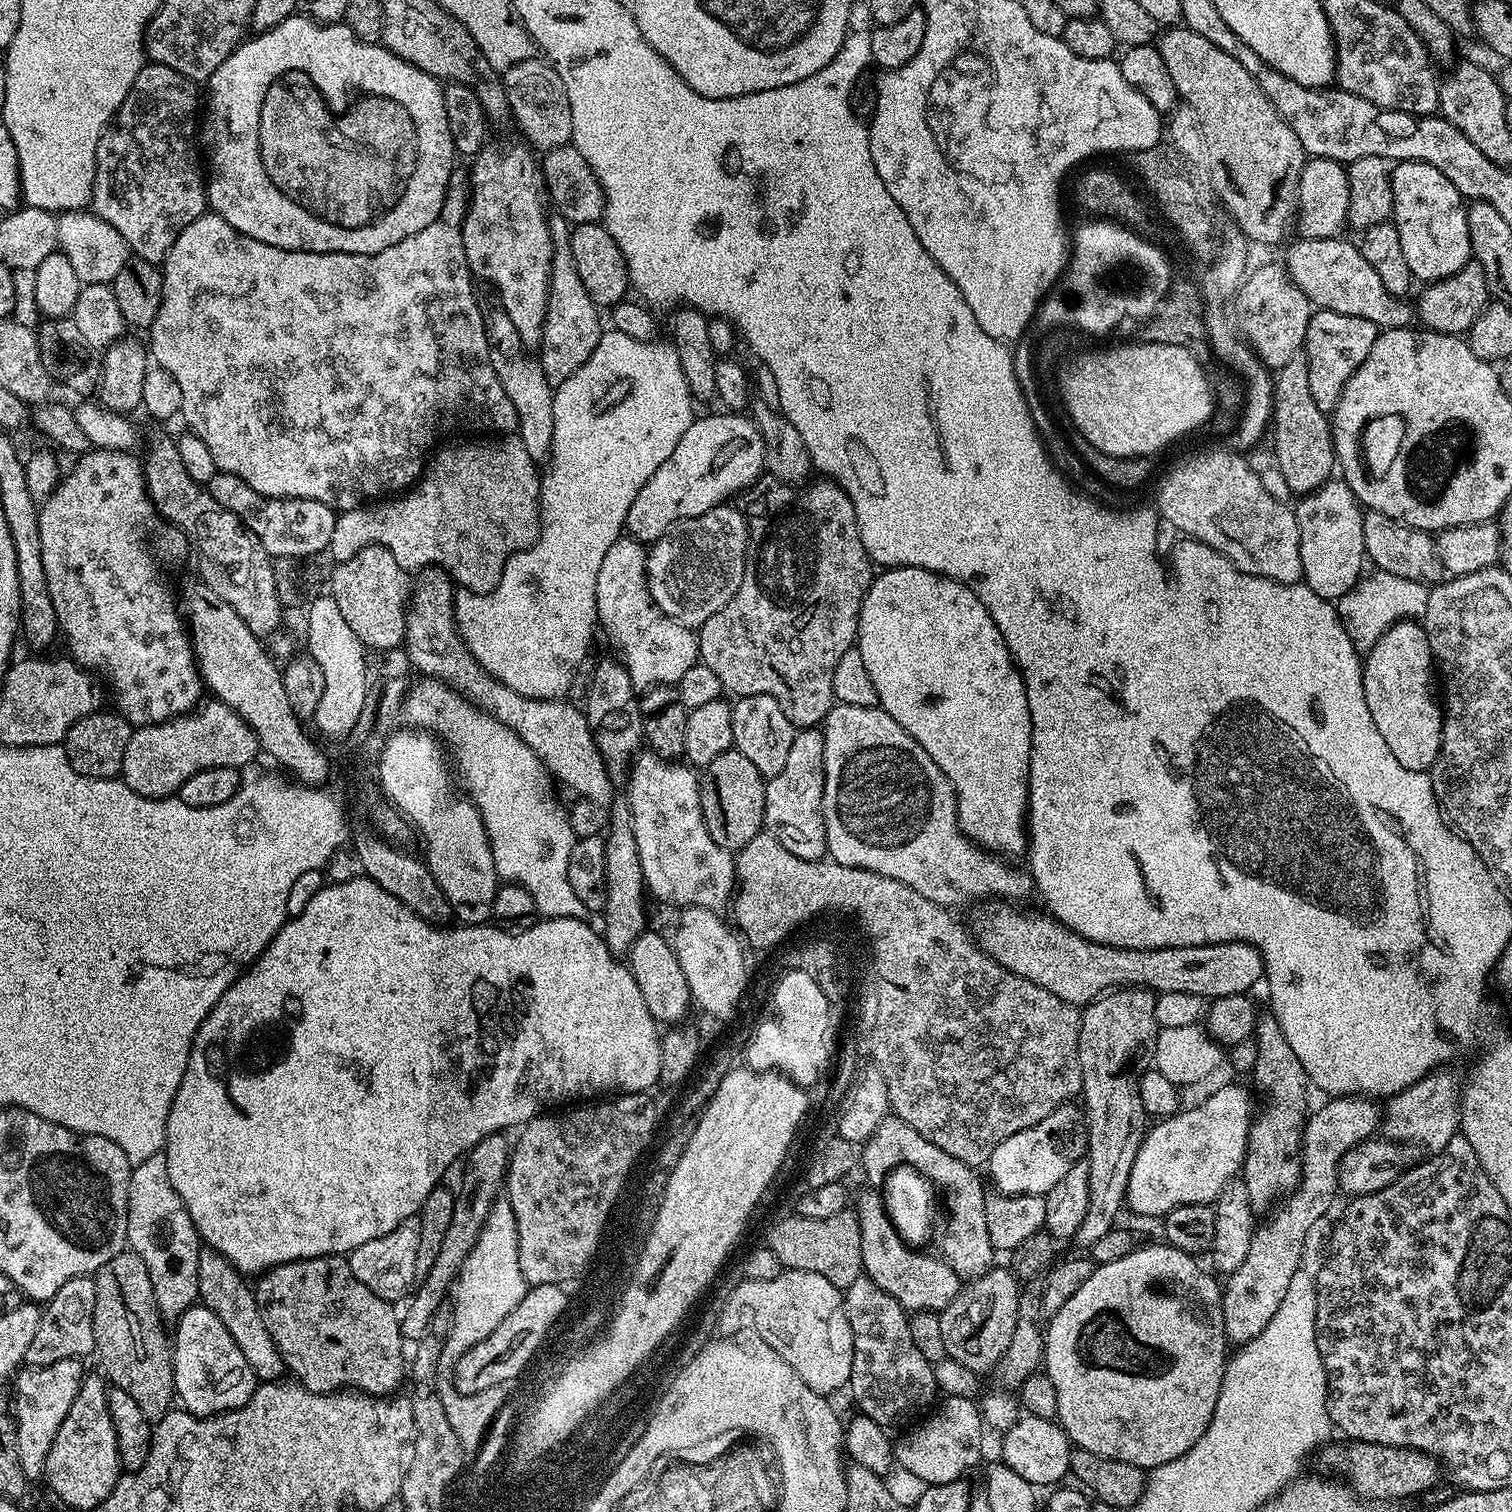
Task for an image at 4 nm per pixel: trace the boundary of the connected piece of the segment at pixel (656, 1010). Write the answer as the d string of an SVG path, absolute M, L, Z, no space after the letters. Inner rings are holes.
M645 930L634 942L631 952L627 953L626 963L634 974L634 982L638 982L638 990L642 990L642 998L646 1002L646 1010L664 1026L672 1026L693 1007L692 991L686 986L686 974L682 974L680 960L671 939L668 940L660 932Z

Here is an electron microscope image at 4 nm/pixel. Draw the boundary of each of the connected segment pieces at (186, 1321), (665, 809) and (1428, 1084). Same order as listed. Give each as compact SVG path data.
M194 1306L186 1310L186 1314L182 1314L180 1320L175 1321L174 1328L176 1328L176 1336L174 1332L171 1345L174 1386L176 1387L175 1399L179 1401L185 1412L191 1416L207 1418L240 1408L254 1395L258 1387L256 1375L250 1370L250 1362L246 1362L242 1350L238 1350L238 1342L230 1338L230 1330L226 1330L226 1326L218 1322L218 1314L214 1314L206 1307Z
M644 750L631 761L626 773L628 797L626 803L632 811L632 833L638 846L638 862L642 862L642 874L649 893L652 892L664 904L677 904L677 909L705 908L720 914L729 907L738 887L736 862L729 849L718 846L706 830L700 805L700 782L697 773L684 762L673 762Z
M1437 1070L1423 1076L1405 1092L1397 1092L1382 1112L1382 1132L1387 1139L1409 1149L1421 1148L1424 1154L1435 1154L1460 1132L1461 1089L1448 1070Z

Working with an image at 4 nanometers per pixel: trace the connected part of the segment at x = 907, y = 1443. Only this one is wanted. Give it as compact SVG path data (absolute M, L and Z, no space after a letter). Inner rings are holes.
M948 1397L924 1422L919 1421L893 1447L897 1465L913 1472L928 1485L944 1485L961 1479L982 1454L983 1415L971 1397Z

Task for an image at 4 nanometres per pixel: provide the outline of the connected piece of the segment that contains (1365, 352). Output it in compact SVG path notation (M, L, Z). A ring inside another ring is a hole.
M1323 310L1313 311L1310 322L1306 326L1302 355L1308 362L1310 394L1314 394L1314 402L1318 410L1331 413L1335 408L1346 382L1370 354L1370 346L1374 346L1377 335L1376 324L1366 318L1354 318L1350 314Z

